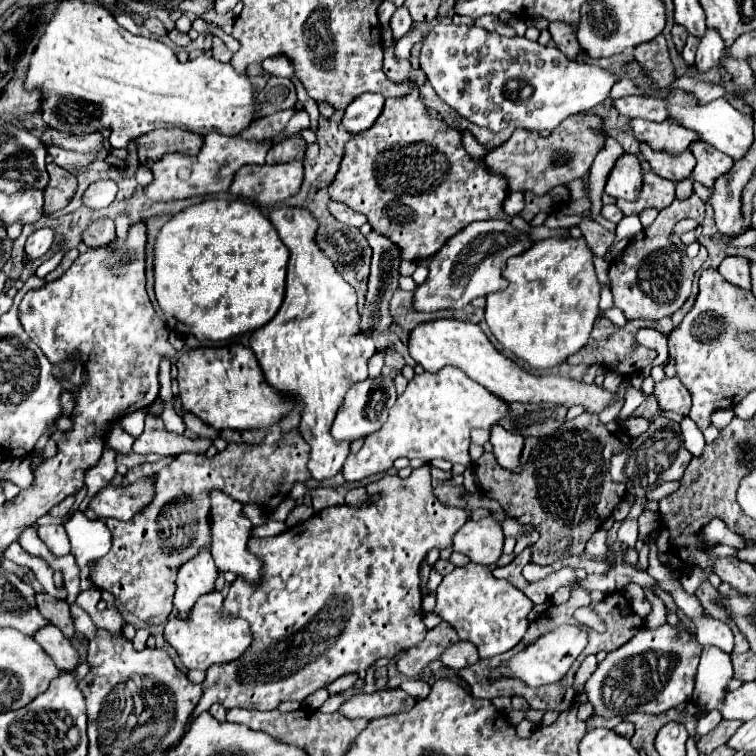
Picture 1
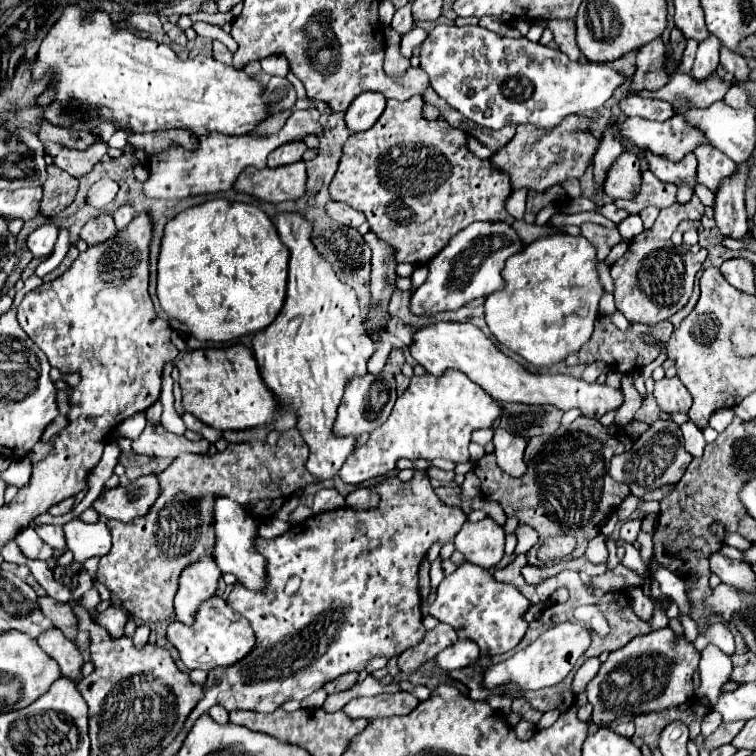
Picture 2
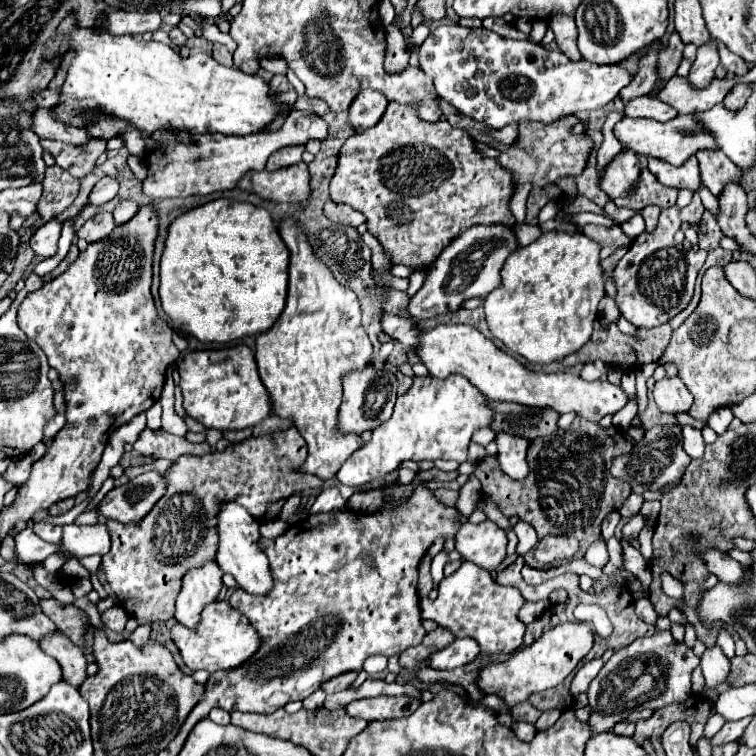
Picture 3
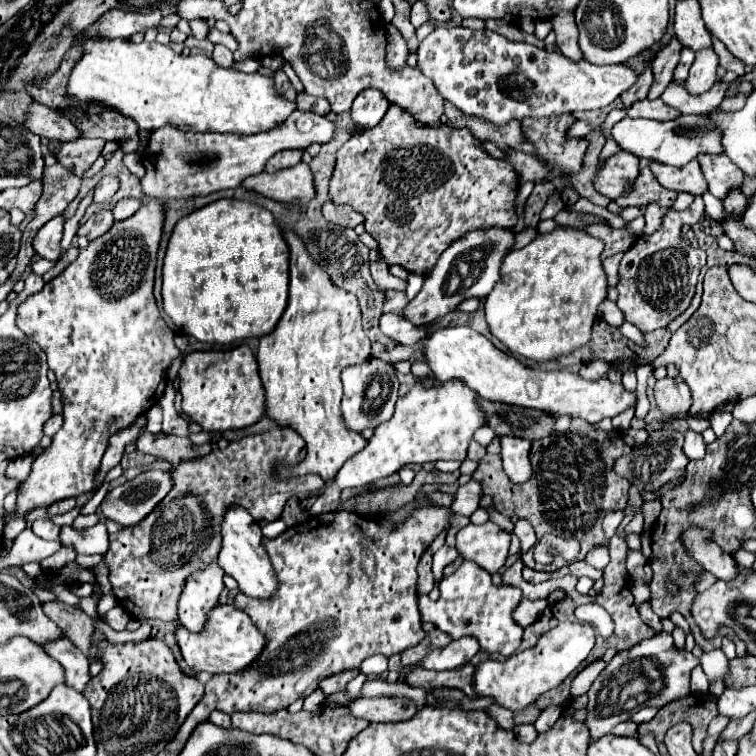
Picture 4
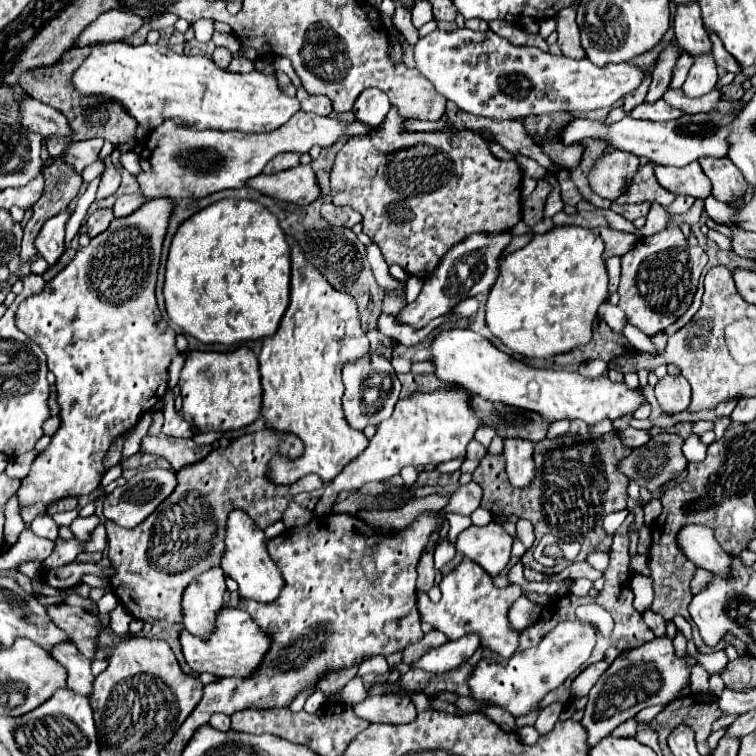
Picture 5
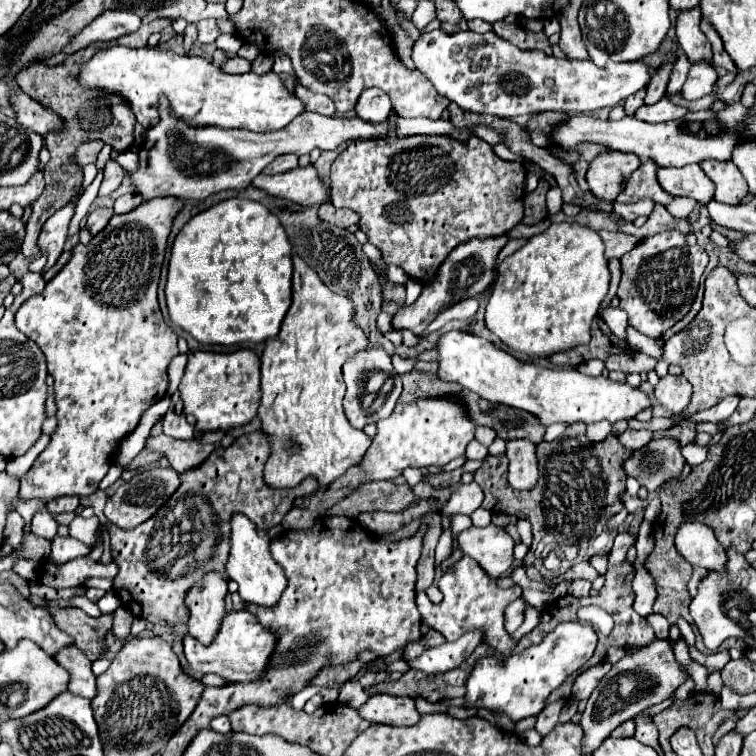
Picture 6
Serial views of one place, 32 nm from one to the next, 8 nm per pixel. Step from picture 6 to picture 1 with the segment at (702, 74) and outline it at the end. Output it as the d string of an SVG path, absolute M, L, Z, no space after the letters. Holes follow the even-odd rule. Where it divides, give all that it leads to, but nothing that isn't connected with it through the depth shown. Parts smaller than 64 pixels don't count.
M708 28L696 52L698 70L704 72L716 66L718 58L722 56L722 48L724 48L724 40L720 40L720 32L712 32L712 28Z

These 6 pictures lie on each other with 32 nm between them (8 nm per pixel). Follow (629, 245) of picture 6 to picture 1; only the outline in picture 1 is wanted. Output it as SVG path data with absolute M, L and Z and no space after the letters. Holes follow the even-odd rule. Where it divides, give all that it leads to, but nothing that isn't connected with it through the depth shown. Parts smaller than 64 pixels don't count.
M582 220L578 224L578 228L582 230L582 236L586 240L586 244L590 246L590 250L596 254L596 256L604 256L606 248L612 244L614 240L614 234L610 234L608 230L604 230L598 222L594 220Z

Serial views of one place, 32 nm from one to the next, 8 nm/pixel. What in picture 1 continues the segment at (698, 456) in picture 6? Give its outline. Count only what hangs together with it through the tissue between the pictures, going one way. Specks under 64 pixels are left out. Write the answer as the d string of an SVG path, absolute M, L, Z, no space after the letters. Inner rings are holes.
M686 416L682 422L682 436L684 436L684 446L694 454L694 456L700 456L702 450L704 450L704 436L702 432L698 430L698 426Z

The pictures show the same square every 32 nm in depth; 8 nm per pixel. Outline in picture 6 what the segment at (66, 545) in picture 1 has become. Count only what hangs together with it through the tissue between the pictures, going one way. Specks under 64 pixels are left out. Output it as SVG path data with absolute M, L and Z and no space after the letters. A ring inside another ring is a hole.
M44 508L40 512L34 514L32 518L32 524L30 524L32 532L42 536L42 538L48 538L48 540L54 540L56 538L56 530L58 530L58 524L54 520L54 516Z

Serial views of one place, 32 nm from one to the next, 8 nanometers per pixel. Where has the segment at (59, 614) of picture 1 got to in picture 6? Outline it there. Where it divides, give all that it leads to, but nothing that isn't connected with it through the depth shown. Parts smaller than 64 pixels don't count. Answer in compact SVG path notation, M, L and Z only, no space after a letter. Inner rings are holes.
M52 608L50 616L56 626L70 634L76 646L90 658L96 660L104 650L102 638L112 628L112 614L102 614L100 618L90 618L80 608Z

